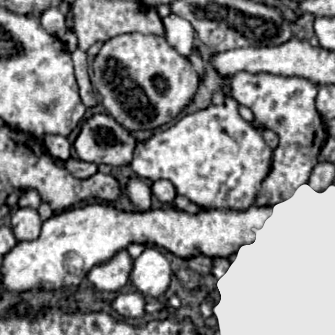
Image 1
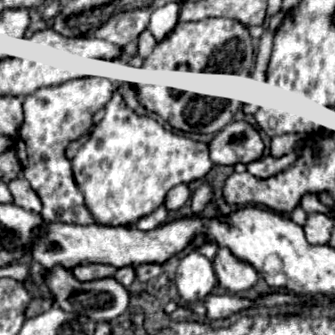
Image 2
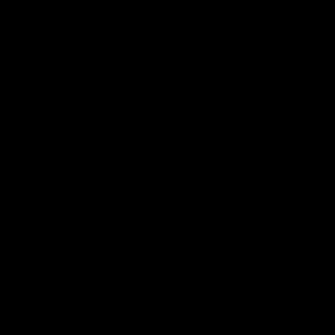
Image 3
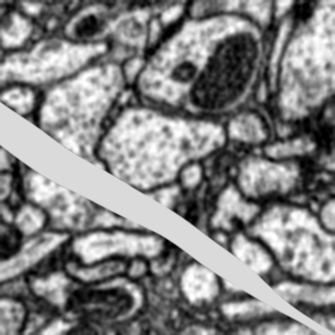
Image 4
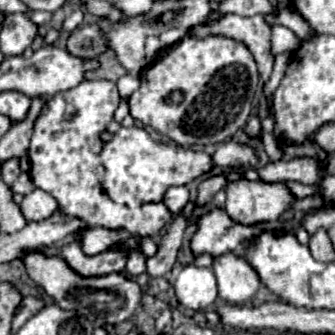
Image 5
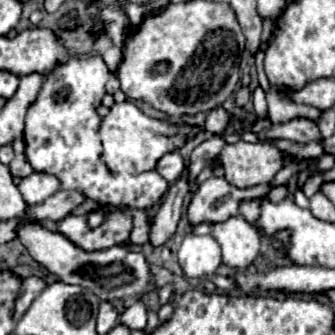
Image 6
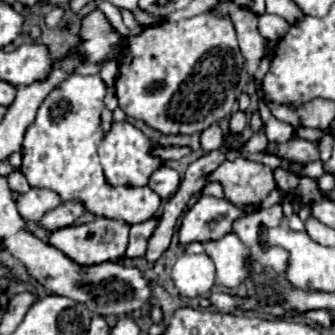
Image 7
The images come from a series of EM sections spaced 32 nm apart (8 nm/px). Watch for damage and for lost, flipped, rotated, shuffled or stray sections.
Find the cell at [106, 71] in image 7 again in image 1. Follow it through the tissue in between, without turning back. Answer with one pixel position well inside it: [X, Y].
[215, 159]

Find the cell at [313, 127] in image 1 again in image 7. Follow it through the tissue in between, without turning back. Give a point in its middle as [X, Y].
[59, 151]

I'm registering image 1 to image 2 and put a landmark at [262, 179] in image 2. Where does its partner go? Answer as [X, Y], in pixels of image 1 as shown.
[80, 176]

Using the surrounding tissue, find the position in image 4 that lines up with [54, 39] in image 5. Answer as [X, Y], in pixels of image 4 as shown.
[53, 28]

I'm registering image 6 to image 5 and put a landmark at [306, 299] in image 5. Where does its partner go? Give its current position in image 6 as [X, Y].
[309, 259]

